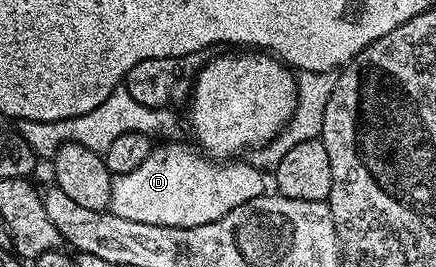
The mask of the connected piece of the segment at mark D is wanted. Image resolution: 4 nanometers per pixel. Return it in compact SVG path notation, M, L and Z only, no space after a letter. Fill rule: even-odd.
M163 142L160 148L159 145L152 147L149 158L145 158L137 170L112 179L109 211L129 218L129 222L192 228L220 220L229 210L241 206L241 202L264 195L263 176L254 163L242 164L239 158L216 162L190 143L175 143L179 142Z

